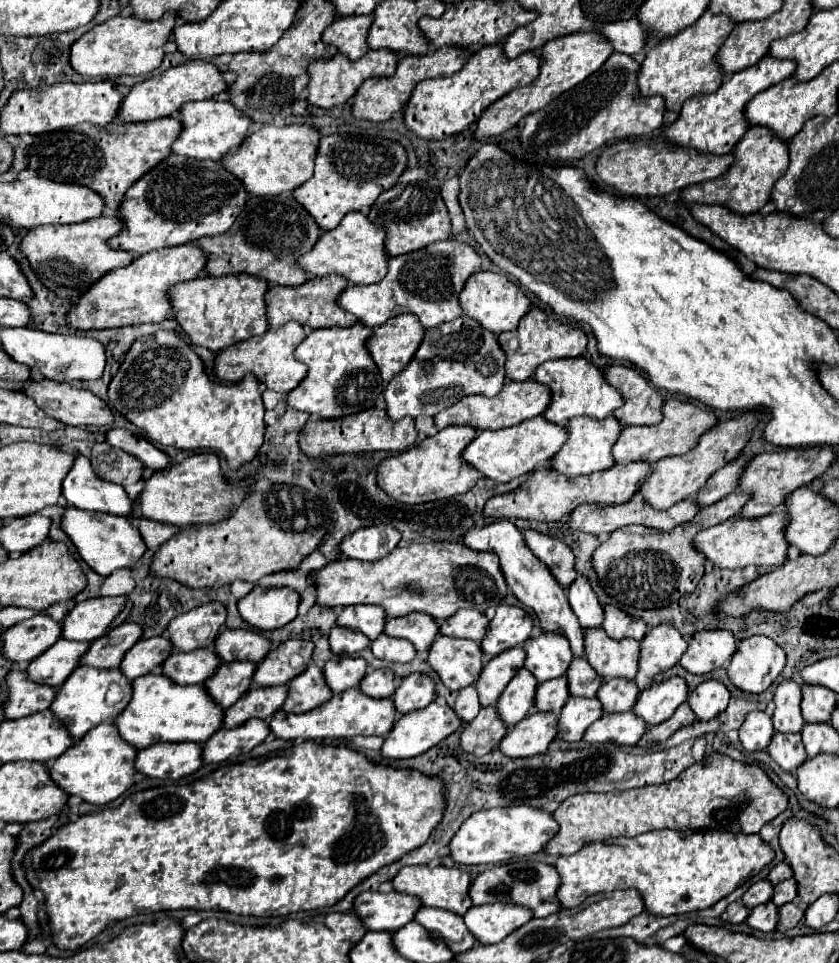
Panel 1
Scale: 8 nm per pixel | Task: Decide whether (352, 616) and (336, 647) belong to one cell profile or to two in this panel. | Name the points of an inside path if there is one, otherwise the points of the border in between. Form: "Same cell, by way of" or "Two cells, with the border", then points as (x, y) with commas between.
Two cells, with the border (336, 624), (340, 625), (341, 627), (348, 627), (348, 630), (361, 631), (361, 633), (364, 633), (372, 642)

